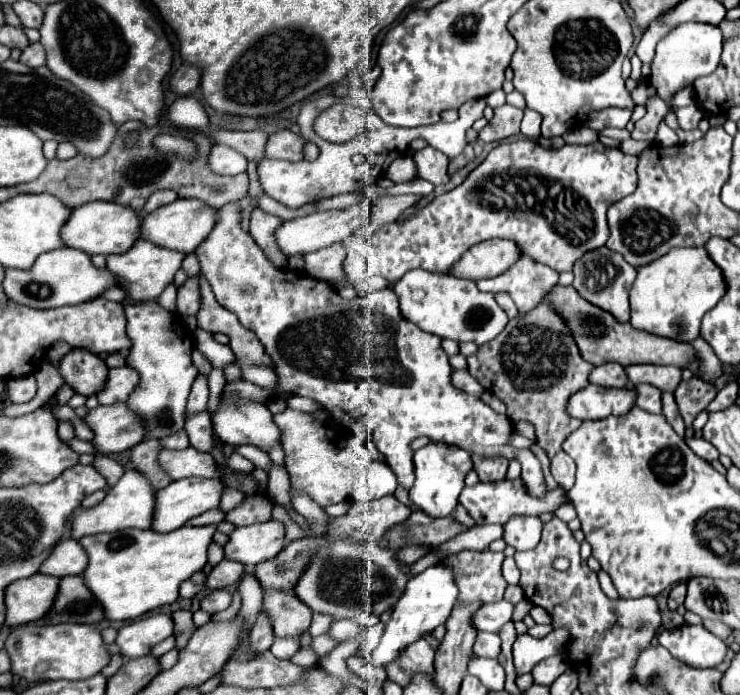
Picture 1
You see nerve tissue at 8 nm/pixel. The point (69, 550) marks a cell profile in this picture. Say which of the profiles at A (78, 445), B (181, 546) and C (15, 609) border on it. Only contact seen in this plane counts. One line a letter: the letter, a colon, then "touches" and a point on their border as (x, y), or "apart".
A: apart
B: touches (87, 556)
C: touches (50, 575)

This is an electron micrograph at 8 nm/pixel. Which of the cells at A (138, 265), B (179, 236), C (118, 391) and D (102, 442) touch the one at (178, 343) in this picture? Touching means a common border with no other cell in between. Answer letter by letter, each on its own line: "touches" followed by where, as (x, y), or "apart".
A: touches (144, 301)
B: apart
C: touches (139, 379)
D: touches (138, 419)

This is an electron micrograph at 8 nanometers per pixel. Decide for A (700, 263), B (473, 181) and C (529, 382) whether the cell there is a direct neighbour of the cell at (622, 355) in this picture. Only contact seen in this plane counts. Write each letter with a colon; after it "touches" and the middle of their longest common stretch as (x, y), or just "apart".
A: touches (658, 336)
B: touches (545, 293)
C: touches (569, 331)

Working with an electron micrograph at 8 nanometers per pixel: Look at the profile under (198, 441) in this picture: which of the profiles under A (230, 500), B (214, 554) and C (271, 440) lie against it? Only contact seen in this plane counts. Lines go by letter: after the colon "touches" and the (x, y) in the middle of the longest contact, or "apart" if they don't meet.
A: apart
B: apart
C: touches (212, 423)

